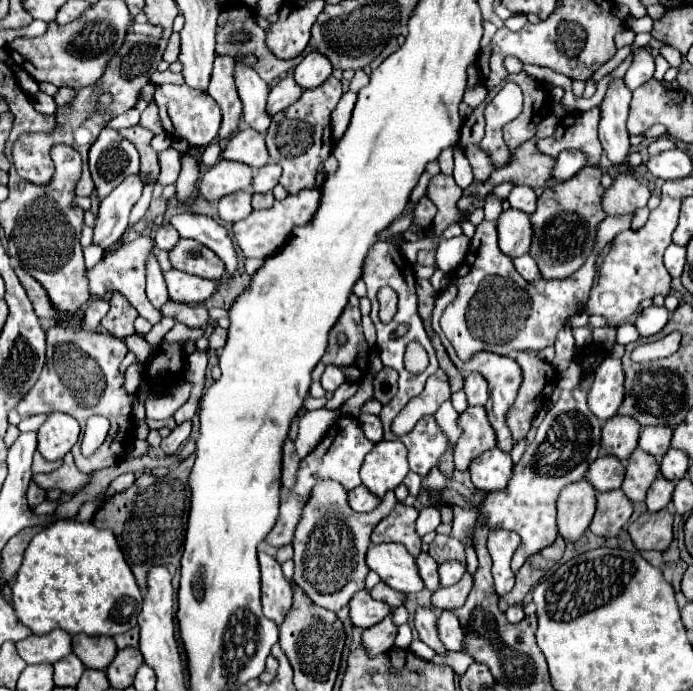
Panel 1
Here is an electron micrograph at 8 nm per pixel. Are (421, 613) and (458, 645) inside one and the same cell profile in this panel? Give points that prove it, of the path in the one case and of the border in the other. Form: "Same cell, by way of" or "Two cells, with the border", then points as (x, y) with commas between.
Two cells, with the border (437, 617), (437, 629), (439, 632), (439, 639), (442, 641), (443, 647), (446, 647), (449, 651)

